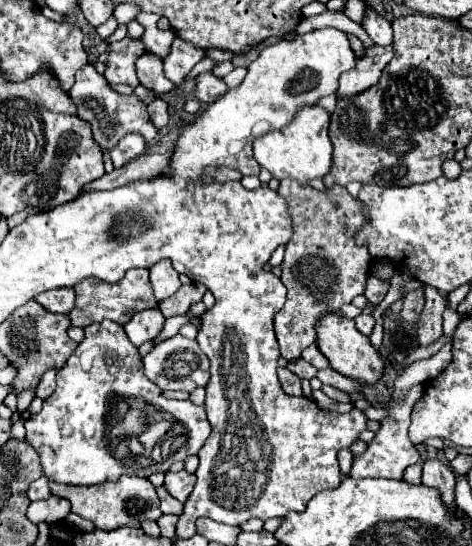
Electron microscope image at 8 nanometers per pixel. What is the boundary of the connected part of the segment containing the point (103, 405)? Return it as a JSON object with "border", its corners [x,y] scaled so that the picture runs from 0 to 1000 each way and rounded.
{"border":[[[218,588],[218,592],[197,592],[189,599],[180,599],[180,621],[163,632],[159,647],[142,658],[138,672],[121,683],[121,712],[117,720],[91,734],[91,749],[74,760],[66,760],[57,771],[53,771],[53,786],[57,786],[57,804],[61,811],[74,819],[74,826],[83,830],[87,837],[87,848],[91,848],[91,866],[100,877],[117,881],[117,885],[138,885],[138,888],[210,888],[210,885],[222,885],[222,881],[244,881],[252,877],[256,870],[286,870],[286,874],[316,874],[320,866],[333,866],[333,863],[354,863],[371,844],[392,844],[392,837],[400,833],[413,833],[426,815],[434,811],[434,804],[443,800],[447,793],[447,782],[443,782],[443,771],[439,771],[439,760],[434,760],[434,749],[422,745],[422,742],[409,742],[398,733],[371,733],[350,731],[341,723],[341,712],[333,705],[324,705],[307,687],[303,687],[303,665],[299,665],[299,654],[290,647],[290,636],[269,621],[265,606],[256,595],[239,592],[239,588]]]}

